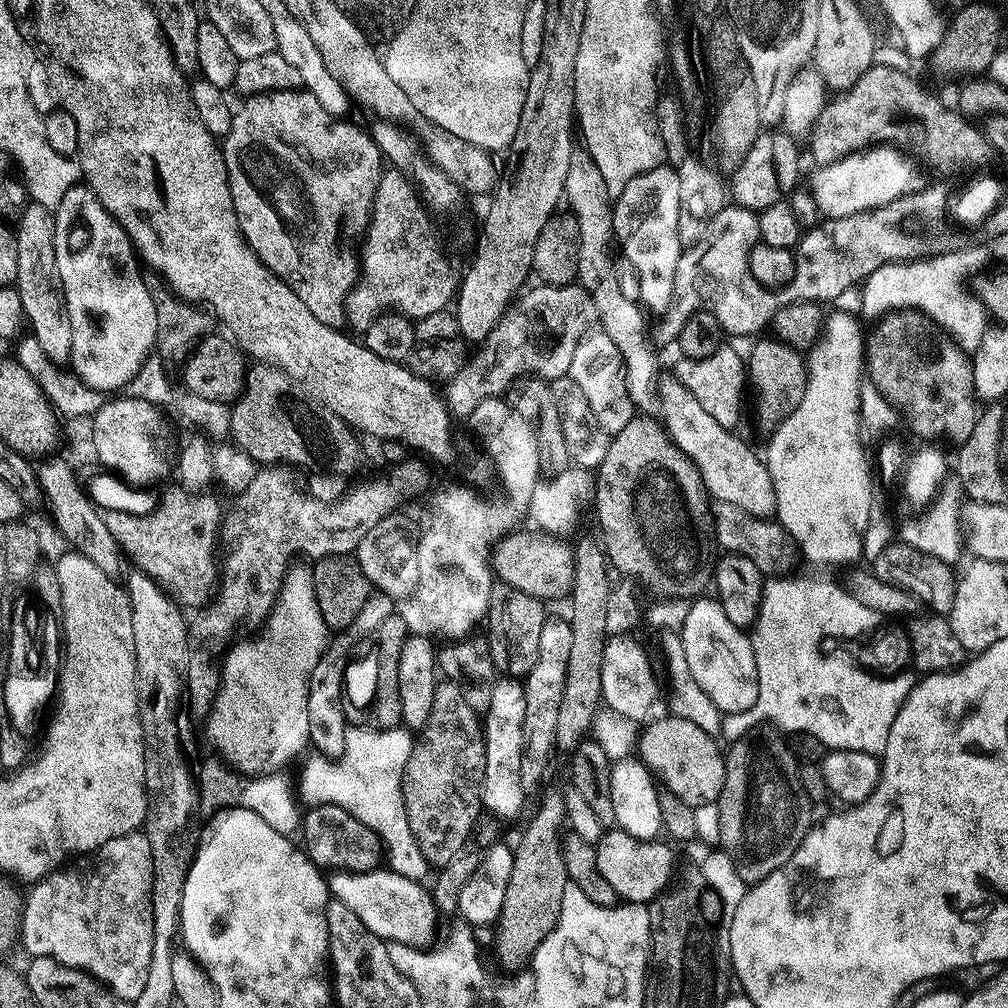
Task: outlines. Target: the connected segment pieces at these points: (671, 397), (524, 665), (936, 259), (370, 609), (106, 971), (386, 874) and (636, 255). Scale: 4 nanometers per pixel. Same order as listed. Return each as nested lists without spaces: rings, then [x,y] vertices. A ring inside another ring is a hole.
[[[675,374],[663,376],[654,388],[655,403],[660,403],[659,419],[672,441],[695,462],[709,497],[721,504],[738,506],[738,510],[746,510],[746,514],[763,520],[775,517],[776,495],[767,463],[761,457],[759,460],[755,450],[746,441],[739,440],[733,429],[718,426]]]
[[[493,583],[486,617],[486,628],[488,624],[486,639],[490,646],[492,661],[496,663],[497,673],[505,674],[510,678],[524,678],[530,670],[534,670],[538,662],[538,641],[542,639],[542,626],[546,619],[544,608],[546,608],[545,601],[538,599],[537,596],[522,594],[522,590],[516,590],[509,584]]]
[[[966,246],[940,256],[927,257],[923,260],[888,263],[886,266],[879,267],[863,282],[862,291],[859,293],[860,312],[864,314],[873,312],[873,317],[879,318],[884,313],[893,311],[892,299],[895,296],[904,295],[897,298],[895,304],[897,309],[915,308],[929,314],[935,313],[936,323],[953,333],[968,332],[971,328],[976,327],[979,329],[981,327],[981,325],[979,326],[979,316],[980,312],[982,313],[982,305],[979,299],[972,298],[972,301],[956,300],[953,304],[948,304],[947,294],[940,292],[940,287],[943,284],[952,284],[955,280],[970,280],[983,268],[988,254],[982,249],[985,247],[976,247],[980,248]],[[924,268],[928,268],[928,272],[924,272]],[[935,311],[941,312],[937,314]]]
[[[382,591],[368,597],[366,606],[358,610],[358,618],[350,622],[350,626],[339,629],[329,639],[322,658],[318,658],[318,666],[314,666],[314,674],[310,674],[310,686],[306,698],[306,710],[310,714],[310,734],[308,739],[311,747],[323,756],[338,757],[343,754],[346,746],[346,734],[350,727],[346,701],[344,699],[344,675],[348,661],[354,655],[354,649],[361,640],[364,640],[371,632],[378,630],[386,618],[394,615],[393,597]]]
[[[137,830],[119,836],[110,838],[94,852],[81,855],[73,859],[67,866],[59,870],[53,870],[49,876],[42,880],[35,881],[31,885],[32,893],[27,893],[24,901],[24,919],[20,925],[20,936],[24,948],[29,952],[29,957],[53,956],[56,960],[70,966],[71,968],[81,968],[84,972],[91,973],[112,993],[117,1001],[131,1002],[142,994],[142,989],[146,986],[146,976],[150,974],[150,960],[154,954],[154,914],[152,913],[152,855],[150,854],[150,842],[144,837],[143,831]]]
[[[389,868],[364,872],[338,872],[329,877],[329,893],[348,906],[371,933],[385,942],[414,947],[431,945],[440,917],[433,893],[421,881],[402,876]]]
[[[669,166],[651,168],[638,178],[624,184],[624,188],[615,197],[612,206],[612,234],[618,241],[618,248],[624,251],[623,259],[636,268],[641,284],[640,300],[643,307],[663,310],[672,301],[674,288],[674,270],[682,248],[677,243],[679,238],[679,200],[678,175]]]

